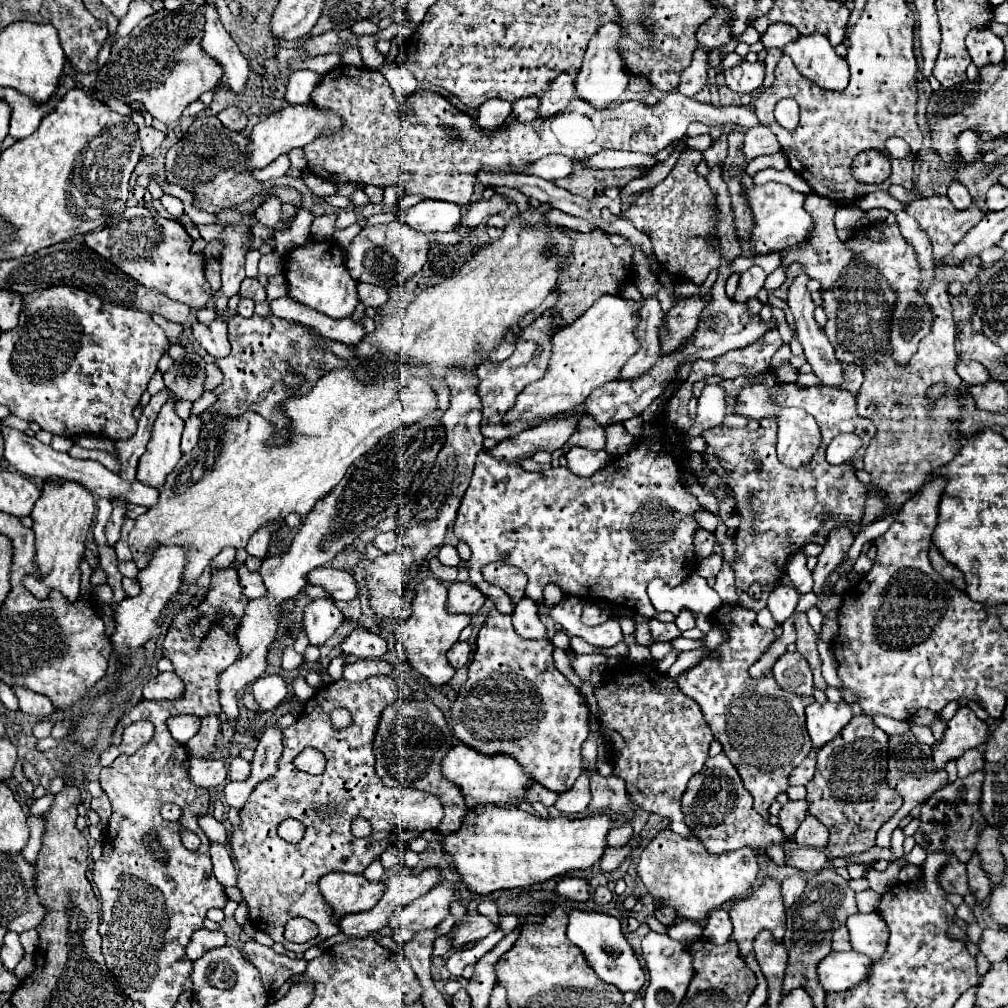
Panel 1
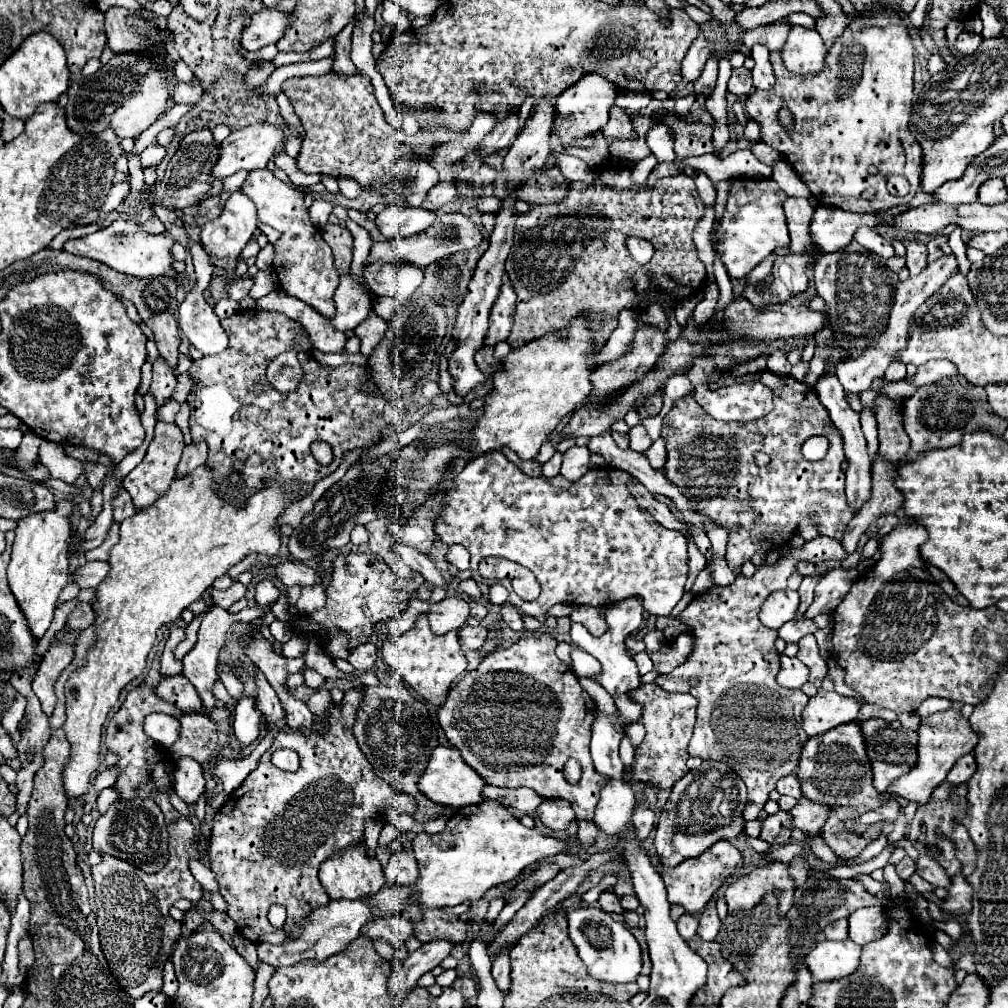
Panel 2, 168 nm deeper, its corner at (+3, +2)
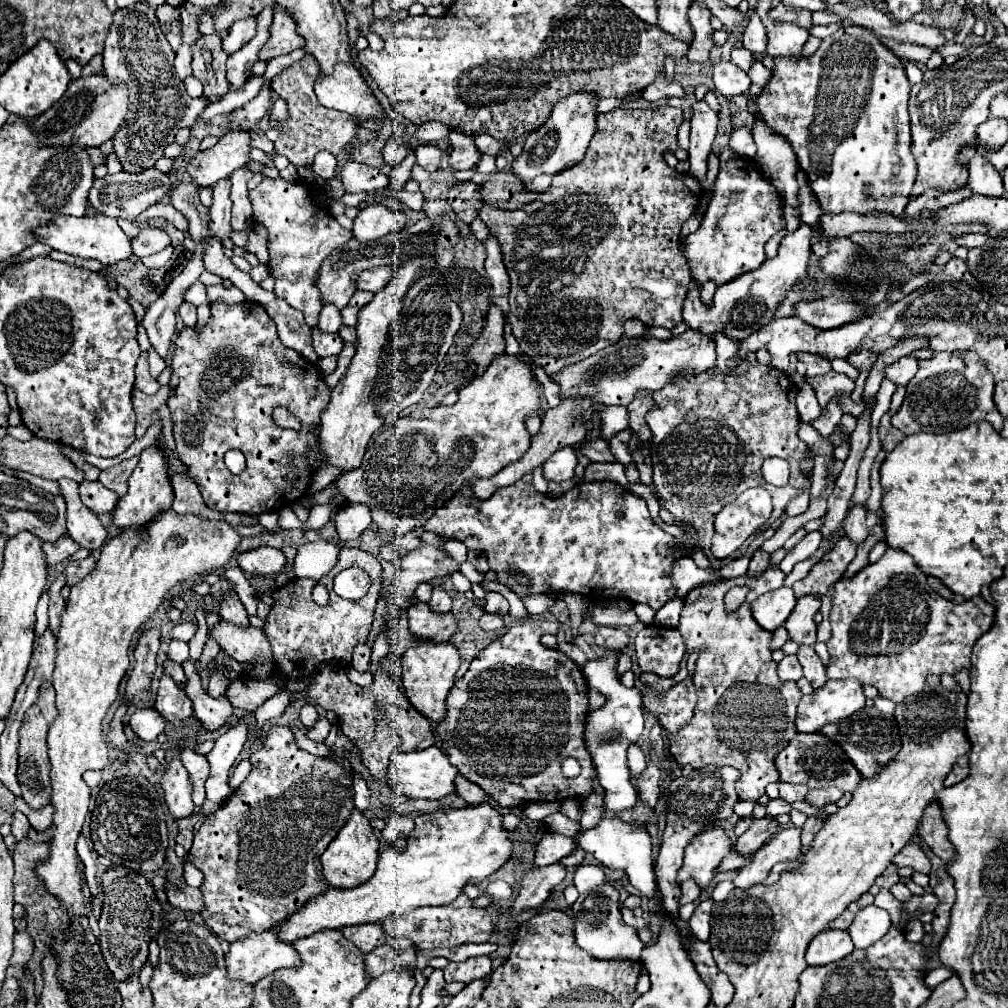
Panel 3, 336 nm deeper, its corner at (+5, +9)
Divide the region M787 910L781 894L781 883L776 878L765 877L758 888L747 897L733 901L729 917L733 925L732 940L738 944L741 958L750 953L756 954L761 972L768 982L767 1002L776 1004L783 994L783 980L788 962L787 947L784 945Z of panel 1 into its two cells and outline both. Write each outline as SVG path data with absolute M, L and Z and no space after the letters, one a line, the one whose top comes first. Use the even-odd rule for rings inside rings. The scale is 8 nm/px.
M765 877L759 887L747 897L733 901L729 910L729 917L733 925L732 940L738 944L741 958L754 951L754 940L757 940L760 932L770 932L775 943L784 943L786 913L781 894L781 883L776 878Z
M760 932L757 940L754 940L756 960L760 965L761 972L768 982L767 1002L776 1004L783 994L783 980L788 962L787 947L784 943L775 943L770 932Z

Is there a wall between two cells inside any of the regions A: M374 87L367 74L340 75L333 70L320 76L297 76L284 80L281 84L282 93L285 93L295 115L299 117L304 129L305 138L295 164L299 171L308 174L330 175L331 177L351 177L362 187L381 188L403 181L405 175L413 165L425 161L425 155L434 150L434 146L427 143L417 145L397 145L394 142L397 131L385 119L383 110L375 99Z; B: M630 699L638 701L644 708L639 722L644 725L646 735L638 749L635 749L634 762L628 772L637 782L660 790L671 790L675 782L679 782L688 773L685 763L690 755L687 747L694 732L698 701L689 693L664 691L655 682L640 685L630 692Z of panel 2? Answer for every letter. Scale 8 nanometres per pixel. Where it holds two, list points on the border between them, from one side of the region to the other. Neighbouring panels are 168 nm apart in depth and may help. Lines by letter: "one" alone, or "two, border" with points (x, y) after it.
A: one
B: one

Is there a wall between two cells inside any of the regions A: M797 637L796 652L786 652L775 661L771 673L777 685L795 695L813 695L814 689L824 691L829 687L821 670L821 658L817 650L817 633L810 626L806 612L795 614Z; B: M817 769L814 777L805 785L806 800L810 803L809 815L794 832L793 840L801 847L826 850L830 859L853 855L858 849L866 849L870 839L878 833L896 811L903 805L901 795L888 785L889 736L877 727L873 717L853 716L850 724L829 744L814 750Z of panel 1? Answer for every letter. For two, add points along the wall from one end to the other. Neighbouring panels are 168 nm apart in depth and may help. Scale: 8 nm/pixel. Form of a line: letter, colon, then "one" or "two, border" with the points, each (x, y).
A: two, border (796, 650), (808, 663), (812, 673), (812, 685), (815, 688)
B: two, border (809, 815), (815, 816), (825, 826), (828, 832), (826, 849)

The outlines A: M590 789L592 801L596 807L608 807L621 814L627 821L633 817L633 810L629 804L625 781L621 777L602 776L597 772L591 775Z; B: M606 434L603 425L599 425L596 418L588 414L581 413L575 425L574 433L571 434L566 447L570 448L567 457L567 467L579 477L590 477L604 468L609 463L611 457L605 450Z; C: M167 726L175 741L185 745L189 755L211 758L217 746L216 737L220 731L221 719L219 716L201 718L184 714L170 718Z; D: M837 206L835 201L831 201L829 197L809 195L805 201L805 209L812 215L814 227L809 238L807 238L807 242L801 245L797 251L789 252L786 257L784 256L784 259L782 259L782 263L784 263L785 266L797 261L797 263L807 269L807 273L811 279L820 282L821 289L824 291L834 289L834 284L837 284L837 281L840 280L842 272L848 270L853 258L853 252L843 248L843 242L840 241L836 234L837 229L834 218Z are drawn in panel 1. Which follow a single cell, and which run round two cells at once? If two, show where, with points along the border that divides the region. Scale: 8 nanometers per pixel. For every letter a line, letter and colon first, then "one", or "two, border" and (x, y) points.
A: one
B: two, border (570, 448), (577, 445), (591, 449), (604, 449)
C: two, border (202, 718), (198, 731), (185, 744)
D: one

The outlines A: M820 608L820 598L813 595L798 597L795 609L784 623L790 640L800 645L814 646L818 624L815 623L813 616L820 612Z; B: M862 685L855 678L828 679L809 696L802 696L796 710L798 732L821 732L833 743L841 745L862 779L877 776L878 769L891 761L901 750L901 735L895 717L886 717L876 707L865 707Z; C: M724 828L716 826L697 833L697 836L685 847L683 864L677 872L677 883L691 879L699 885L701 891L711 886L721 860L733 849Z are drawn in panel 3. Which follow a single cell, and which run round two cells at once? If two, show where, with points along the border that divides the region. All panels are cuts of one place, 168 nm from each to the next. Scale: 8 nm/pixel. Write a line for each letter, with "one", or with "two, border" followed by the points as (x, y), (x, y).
A: one
B: two, border (864, 707), (845, 719), (823, 725), (818, 731)
C: one

